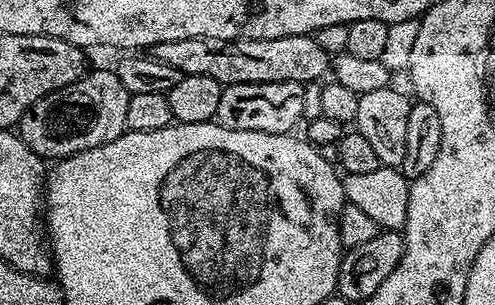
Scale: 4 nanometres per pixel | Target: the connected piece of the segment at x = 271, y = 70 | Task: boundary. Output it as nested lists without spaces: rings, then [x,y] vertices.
[[[314,35],[286,36],[272,40],[214,40],[177,38],[173,42],[153,44],[149,54],[165,66],[173,66],[182,76],[205,74],[217,78],[221,85],[228,84],[272,84],[273,82],[297,82],[308,85],[324,79],[329,72],[329,57],[321,46],[317,46]]]

